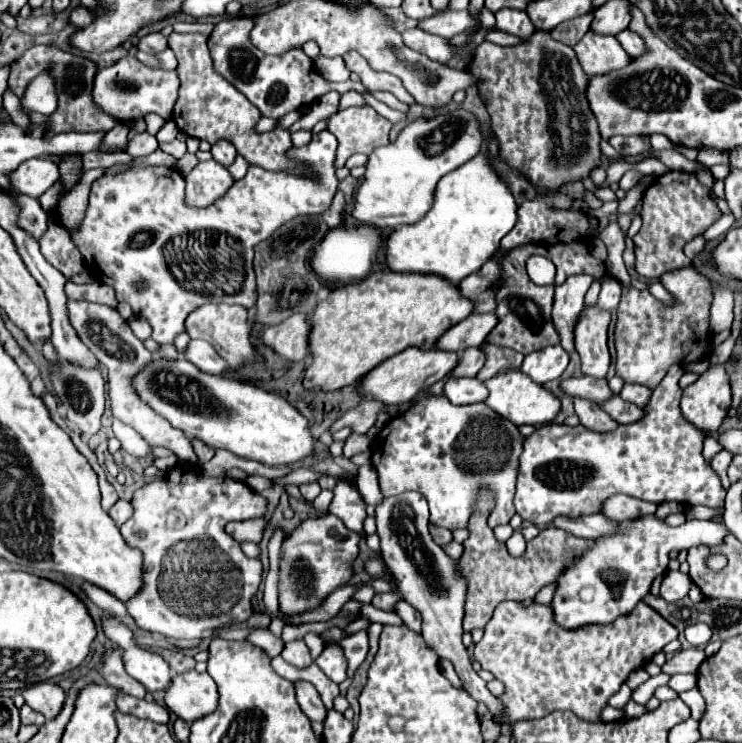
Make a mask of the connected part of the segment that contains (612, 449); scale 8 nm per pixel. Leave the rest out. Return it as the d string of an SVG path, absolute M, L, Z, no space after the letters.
M671 365L669 373L653 389L651 401L645 407L645 417L637 423L617 425L613 433L593 433L583 425L567 427L549 423L539 427L533 435L529 435L525 441L521 467L517 475L517 493L515 493L517 513L525 521L531 521L533 525L553 525L557 517L581 517L601 513L603 503L617 493L633 495L637 499L645 499L651 503L677 501L683 505L705 505L705 507L723 505L725 489L721 487L717 473L705 463L701 455L703 435L693 425L689 425L679 411L681 375L683 369L679 365Z

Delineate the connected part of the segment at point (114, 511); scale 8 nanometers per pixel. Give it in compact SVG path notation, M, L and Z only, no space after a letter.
M119 499L119 501L109 509L109 515L111 515L111 519L115 521L115 525L121 527L121 525L133 515L133 505L131 505L129 501Z

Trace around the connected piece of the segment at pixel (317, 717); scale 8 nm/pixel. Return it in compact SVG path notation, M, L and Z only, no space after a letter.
M295 681L295 695L301 711L311 719L311 721L323 721L325 719L325 705L321 703L321 697L317 689L309 681Z

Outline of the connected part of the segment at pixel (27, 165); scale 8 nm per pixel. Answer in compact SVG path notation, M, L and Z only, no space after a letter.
M29 159L17 167L17 171L9 173L9 183L25 195L39 199L55 181L59 179L59 169L51 161Z

